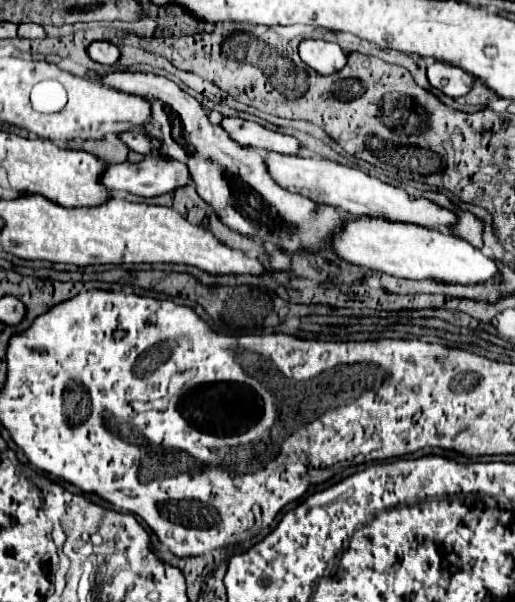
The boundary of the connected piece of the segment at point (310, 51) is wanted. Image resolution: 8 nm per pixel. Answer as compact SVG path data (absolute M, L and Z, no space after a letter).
M306 39L300 43L300 59L320 75L332 75L340 71L348 61L346 53L336 43L314 39Z

